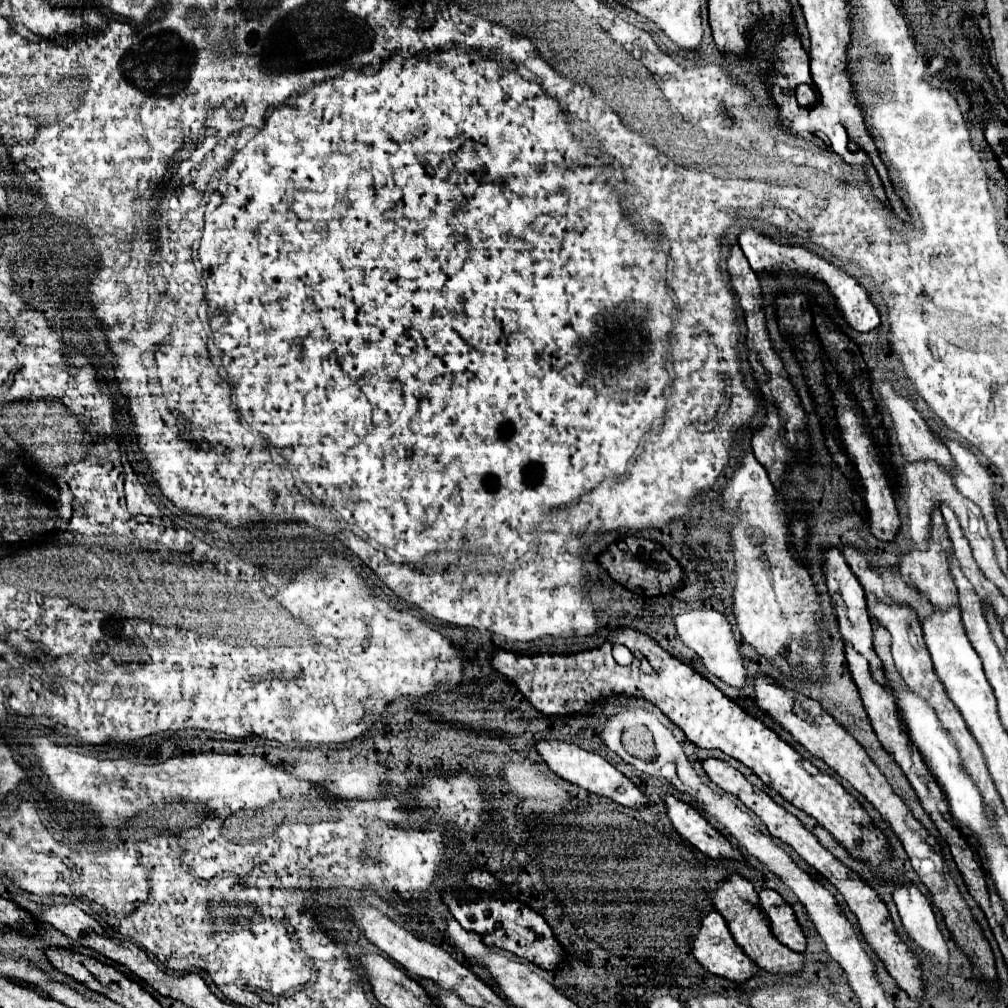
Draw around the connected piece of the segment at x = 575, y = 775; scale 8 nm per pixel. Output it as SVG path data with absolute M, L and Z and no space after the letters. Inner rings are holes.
M538 740L536 750L554 774L558 774L560 778L564 778L572 784L586 788L588 792L594 792L598 796L606 796L606 798L610 798L622 806L630 806L630 808L638 808L648 802L646 796L622 772L618 772L610 762L606 762L604 758L600 758L594 752L588 752L576 744L562 742L562 740Z

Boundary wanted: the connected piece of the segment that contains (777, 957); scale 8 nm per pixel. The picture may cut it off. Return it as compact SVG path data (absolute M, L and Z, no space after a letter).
M732 872L732 874L726 876L726 880L720 882L720 888L714 892L714 908L724 916L734 942L746 952L746 956L750 956L750 960L756 966L760 966L768 972L774 972L774 974L778 974L778 972L792 974L792 972L800 970L800 966L804 962L804 956L792 952L790 948L786 948L784 944L780 944L772 936L768 920L758 906L758 894L756 894L754 886L744 876Z

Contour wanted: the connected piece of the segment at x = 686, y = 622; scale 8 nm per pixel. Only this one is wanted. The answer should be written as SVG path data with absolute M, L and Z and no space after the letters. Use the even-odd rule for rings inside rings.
M708 608L690 610L690 612L674 616L674 626L676 626L680 640L702 658L702 662L704 662L704 666L708 668L710 674L718 676L720 680L724 680L730 686L738 686L738 688L744 686L746 670L744 670L744 664L742 664L742 656L736 648L732 626L730 626L730 622L726 620L724 614L720 614L716 610L708 610Z

